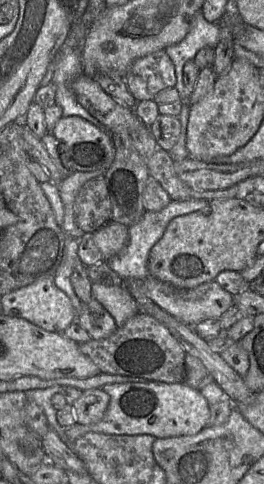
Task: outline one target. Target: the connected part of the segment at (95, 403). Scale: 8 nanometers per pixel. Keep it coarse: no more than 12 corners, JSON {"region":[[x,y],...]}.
{"region":[[102,388],[82,390],[73,403],[79,424],[99,422],[110,397]]}

